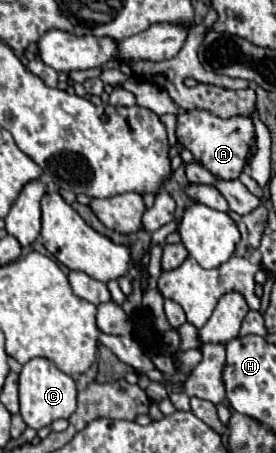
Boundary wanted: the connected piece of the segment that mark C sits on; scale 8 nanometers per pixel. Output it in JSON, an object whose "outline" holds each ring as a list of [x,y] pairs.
{"outline":[[[47,358],[29,360],[19,374],[19,402],[21,402],[21,418],[27,426],[39,430],[43,426],[51,426],[51,422],[59,418],[69,418],[77,408],[77,386],[75,380],[61,372]]]}

